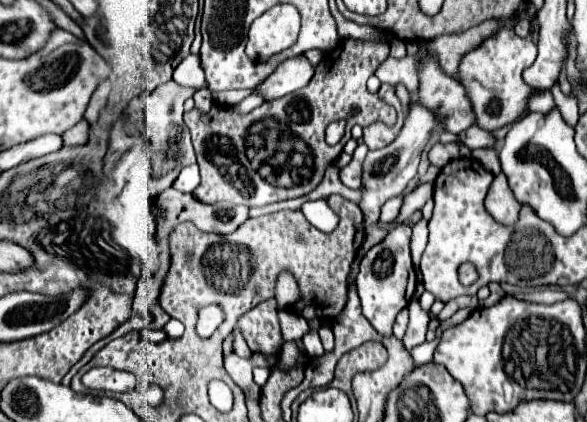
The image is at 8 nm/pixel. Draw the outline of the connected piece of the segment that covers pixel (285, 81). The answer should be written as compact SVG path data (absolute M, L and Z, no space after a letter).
M305 56L287 58L283 60L283 64L279 64L279 68L275 68L275 72L271 72L271 76L267 76L267 80L263 80L263 84L255 86L255 94L271 102L299 88L305 88L311 78L313 78L313 66Z

